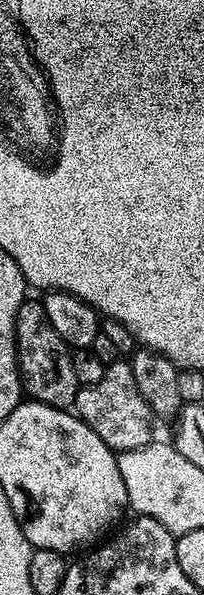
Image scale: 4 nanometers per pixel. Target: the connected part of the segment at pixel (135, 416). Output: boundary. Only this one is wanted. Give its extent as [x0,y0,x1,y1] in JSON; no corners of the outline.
[73,361,152,453]

